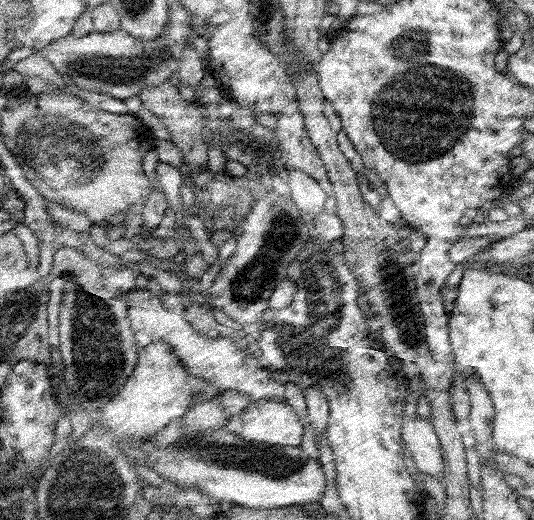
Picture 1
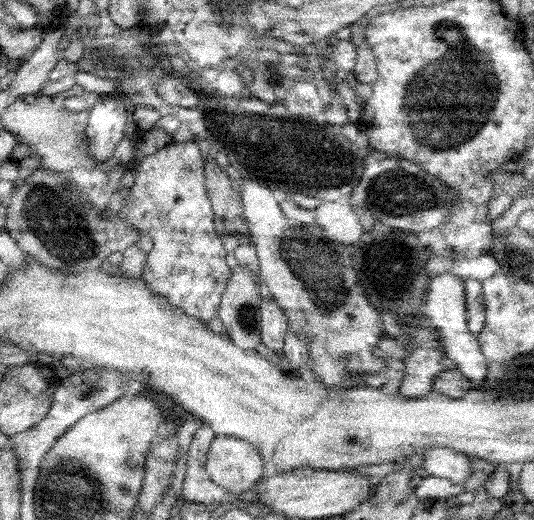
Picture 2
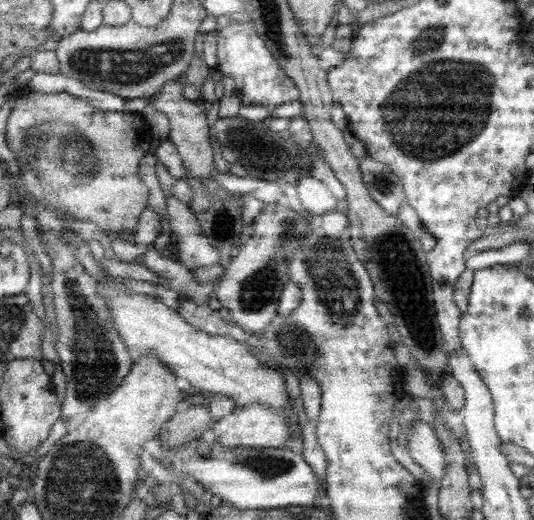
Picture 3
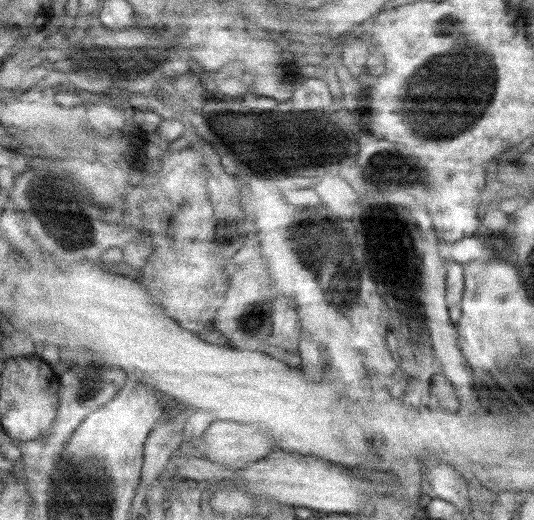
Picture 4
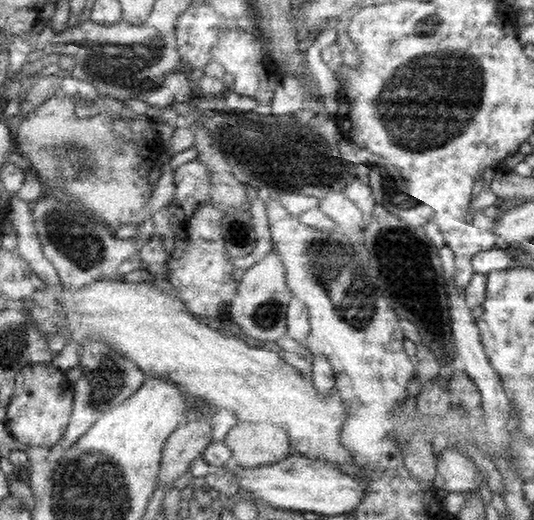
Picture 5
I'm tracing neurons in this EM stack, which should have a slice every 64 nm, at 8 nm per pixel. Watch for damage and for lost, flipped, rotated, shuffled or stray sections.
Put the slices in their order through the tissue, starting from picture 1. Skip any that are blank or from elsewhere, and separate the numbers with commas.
1, 3, 5, 4, 2

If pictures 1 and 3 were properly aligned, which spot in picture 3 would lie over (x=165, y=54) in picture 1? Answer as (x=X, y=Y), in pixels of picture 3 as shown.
(x=173, y=48)

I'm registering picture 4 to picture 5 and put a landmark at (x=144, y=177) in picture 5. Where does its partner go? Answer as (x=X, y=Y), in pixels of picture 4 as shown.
(x=131, y=164)

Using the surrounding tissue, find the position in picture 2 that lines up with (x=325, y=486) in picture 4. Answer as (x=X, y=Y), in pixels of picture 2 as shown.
(x=311, y=495)

